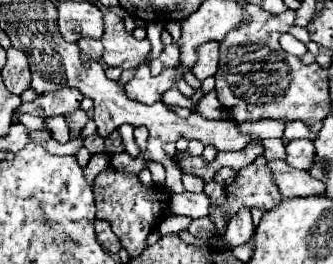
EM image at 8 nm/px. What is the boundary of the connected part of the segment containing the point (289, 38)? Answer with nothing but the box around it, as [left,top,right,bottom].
[281,33,309,57]

